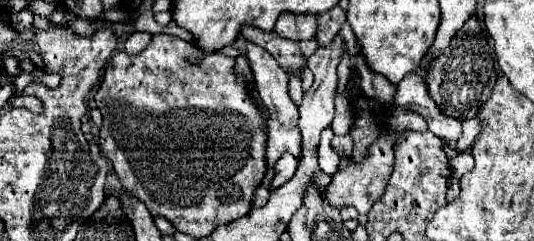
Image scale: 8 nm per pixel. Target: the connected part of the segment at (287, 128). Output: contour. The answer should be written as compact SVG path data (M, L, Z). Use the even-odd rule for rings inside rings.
M247 42L247 60L253 72L253 80L255 80L255 88L259 92L261 102L265 104L265 108L269 110L269 122L267 122L267 134L269 134L269 142L267 142L267 166L273 168L275 162L285 154L293 154L297 160L301 158L301 130L299 130L299 112L297 106L293 104L293 100L289 98L287 92L287 74L283 74L281 66L275 62L275 58L271 58L271 54L267 54L267 50L255 46L253 42Z

